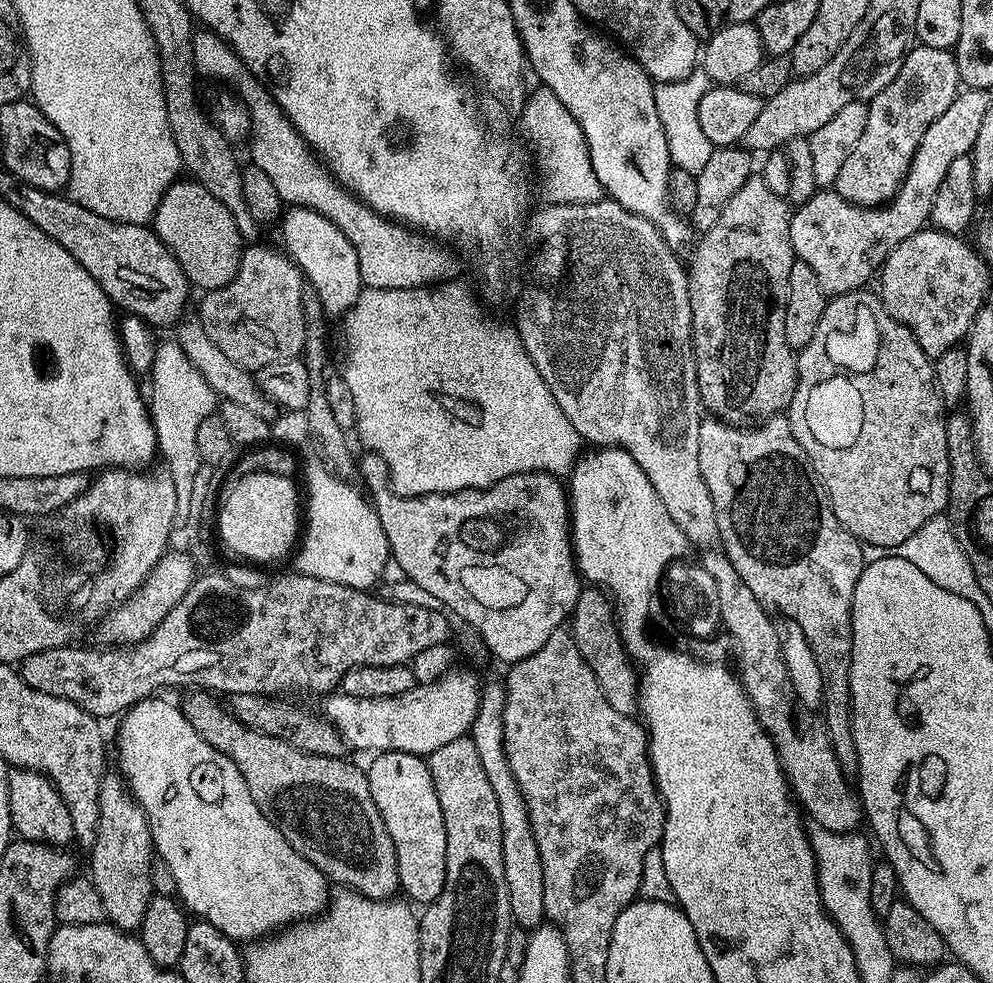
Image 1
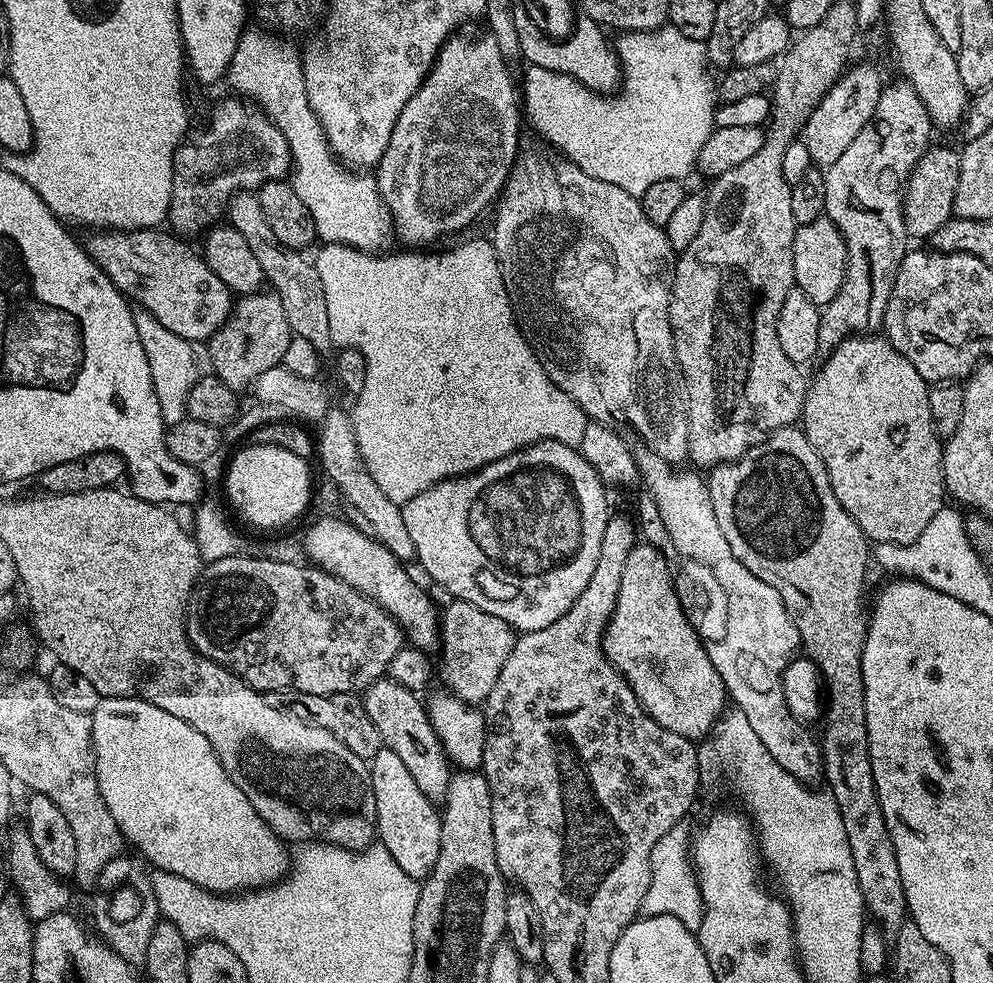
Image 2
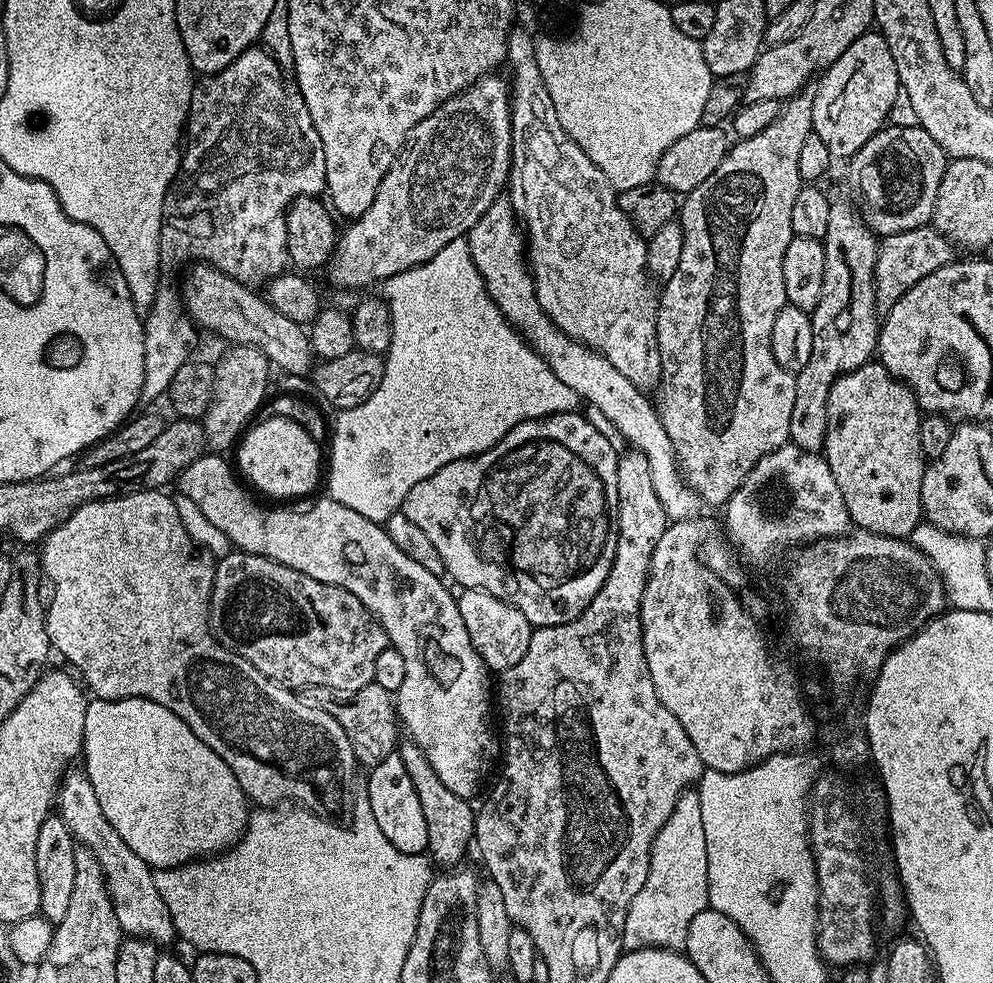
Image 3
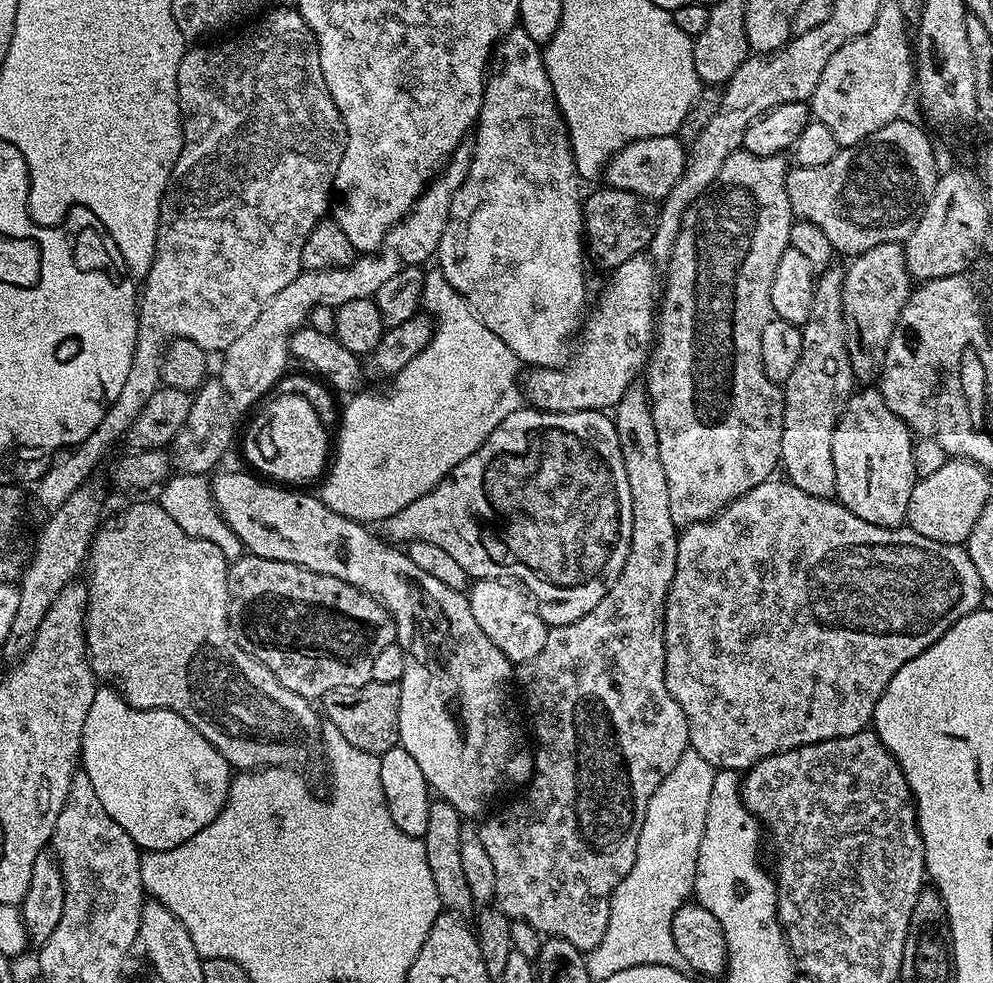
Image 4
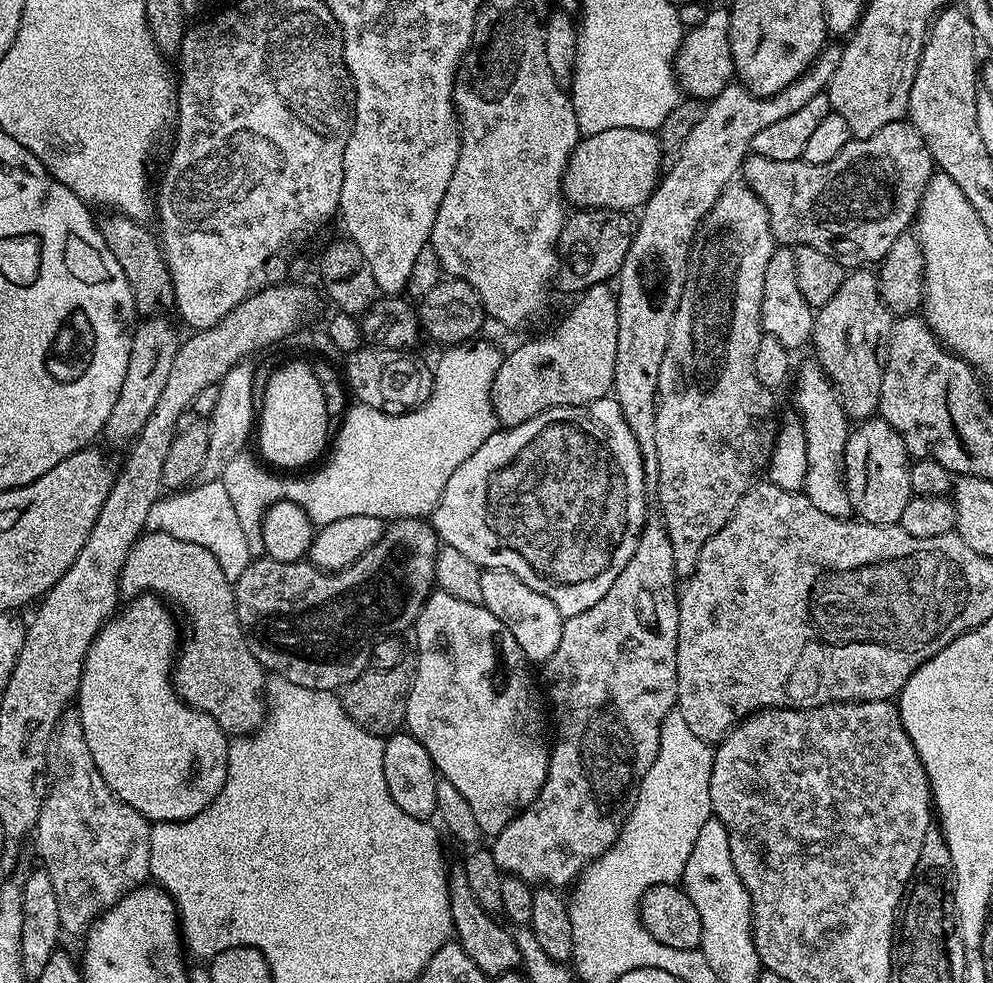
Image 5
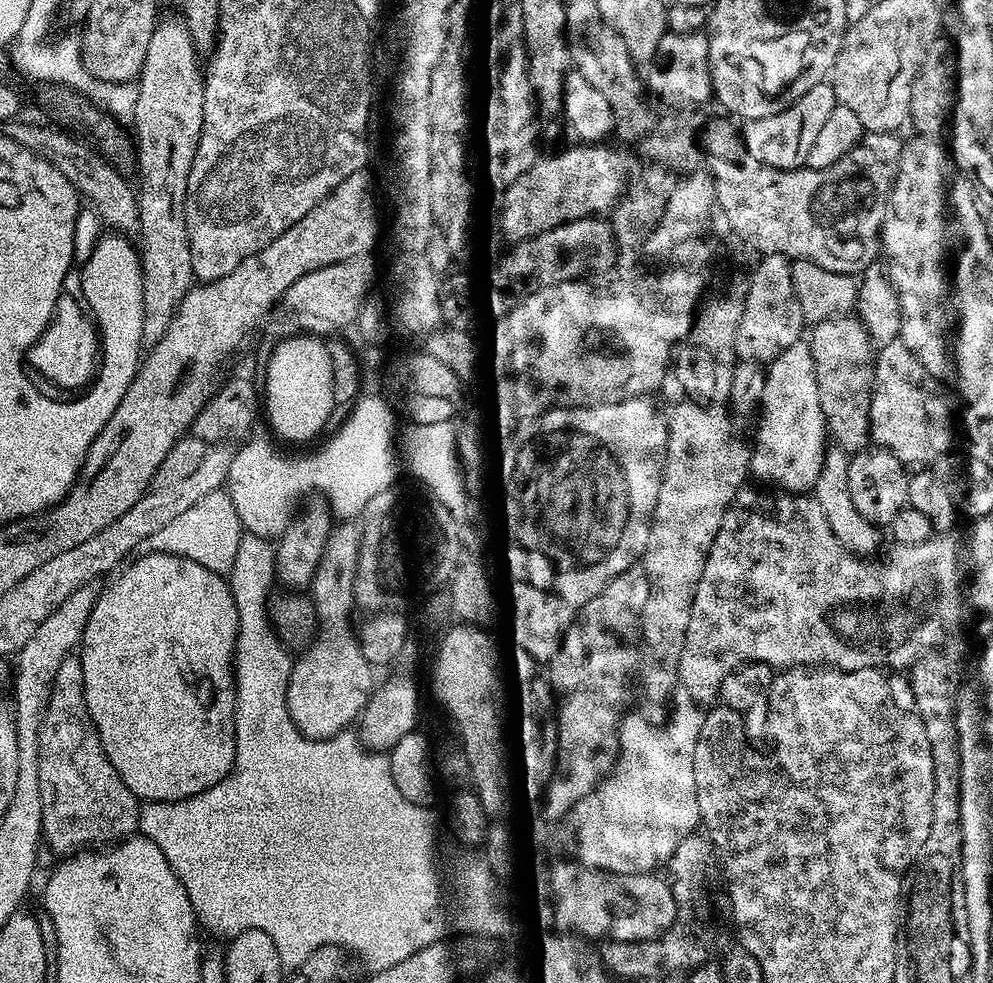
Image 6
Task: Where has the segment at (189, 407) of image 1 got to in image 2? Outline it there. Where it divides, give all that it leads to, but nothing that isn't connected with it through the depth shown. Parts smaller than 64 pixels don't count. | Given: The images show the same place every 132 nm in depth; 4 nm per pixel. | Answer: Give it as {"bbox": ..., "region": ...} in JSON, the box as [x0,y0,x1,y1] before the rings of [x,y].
{"bbox":[133,310,198,426],"region":[[[143,310],[133,311],[134,326],[138,330],[138,339],[142,342],[142,350],[146,350],[148,378],[154,386],[154,394],[158,394],[158,406],[162,410],[165,425],[171,426],[186,419],[186,398],[198,379],[196,372],[196,356],[192,353],[193,341],[178,338],[178,334],[166,330],[154,314]]]}

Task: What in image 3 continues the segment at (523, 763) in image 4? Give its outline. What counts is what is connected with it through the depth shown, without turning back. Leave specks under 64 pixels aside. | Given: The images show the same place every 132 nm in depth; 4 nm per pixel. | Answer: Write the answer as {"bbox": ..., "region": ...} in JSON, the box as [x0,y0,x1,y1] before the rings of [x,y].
{"bbox":[178,454,502,798],"region":[[[205,454],[199,456],[190,466],[186,466],[186,470],[180,473],[178,477],[178,485],[180,484],[179,495],[190,498],[198,506],[198,509],[202,510],[203,514],[206,514],[207,521],[222,530],[223,534],[226,534],[226,538],[229,539],[233,549],[249,552],[262,558],[270,558],[282,566],[290,566],[290,570],[298,570],[302,574],[310,574],[310,578],[318,578],[318,582],[326,582],[330,586],[342,586],[342,590],[350,590],[350,594],[354,594],[354,598],[358,598],[358,602],[362,602],[362,606],[366,606],[369,614],[379,622],[384,633],[388,635],[389,645],[396,648],[398,654],[402,654],[402,659],[406,661],[406,682],[402,682],[400,689],[394,693],[396,715],[403,731],[405,728],[410,739],[422,750],[422,754],[426,754],[426,758],[430,758],[430,766],[434,766],[434,770],[438,773],[438,778],[442,778],[442,786],[447,786],[449,790],[454,790],[454,794],[472,798],[472,795],[479,790],[480,783],[488,775],[490,775],[489,777],[493,775],[494,769],[498,764],[498,757],[502,752],[502,744],[498,739],[497,729],[496,732],[492,729],[492,716],[494,720],[494,688],[493,685],[492,688],[488,685],[490,669],[484,665],[484,659],[478,654],[478,650],[474,650],[474,646],[470,642],[470,634],[466,634],[466,622],[462,622],[462,614],[456,605],[457,597],[454,592],[452,596],[451,590],[443,584],[445,581],[441,577],[430,574],[430,570],[418,566],[418,562],[414,562],[414,558],[409,558],[408,555],[402,554],[402,550],[398,550],[398,546],[394,546],[394,542],[390,542],[390,534],[387,527],[381,526],[377,521],[358,514],[358,510],[350,510],[350,506],[342,506],[342,502],[338,502],[328,494],[325,494],[325,496],[317,495],[315,498],[300,498],[295,502],[280,502],[275,505],[277,508],[271,508],[268,504],[259,504],[255,500],[257,497],[242,483],[241,477],[234,471],[233,465],[229,461],[228,465],[223,460],[224,458],[220,454]]]}

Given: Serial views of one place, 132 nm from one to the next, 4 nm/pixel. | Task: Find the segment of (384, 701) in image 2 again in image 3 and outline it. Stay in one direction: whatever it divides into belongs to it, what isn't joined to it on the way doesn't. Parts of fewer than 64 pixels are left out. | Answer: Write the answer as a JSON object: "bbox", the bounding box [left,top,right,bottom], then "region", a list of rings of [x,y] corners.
{"bbox":[398,738,476,870],"region":[[[408,738],[399,745],[398,754],[402,758],[402,766],[406,766],[406,774],[410,774],[410,782],[414,782],[414,790],[418,790],[418,802],[422,802],[422,814],[426,817],[428,831],[428,850],[433,865],[441,869],[452,870],[465,863],[464,855],[473,847],[476,835],[476,812],[463,796],[454,794],[447,786],[442,786],[442,778],[438,778],[434,766],[430,766],[430,758],[422,754],[415,742]]]}

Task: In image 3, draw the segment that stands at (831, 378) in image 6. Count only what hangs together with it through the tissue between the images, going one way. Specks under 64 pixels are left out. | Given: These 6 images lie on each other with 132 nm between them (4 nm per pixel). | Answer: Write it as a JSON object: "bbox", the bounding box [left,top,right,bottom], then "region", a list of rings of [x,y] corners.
{"bbox":[876,226,954,312],"region":[[[925,226],[890,234],[879,241],[876,249],[876,310],[888,312],[910,286],[922,282],[926,274],[953,263],[954,245],[937,228]]]}

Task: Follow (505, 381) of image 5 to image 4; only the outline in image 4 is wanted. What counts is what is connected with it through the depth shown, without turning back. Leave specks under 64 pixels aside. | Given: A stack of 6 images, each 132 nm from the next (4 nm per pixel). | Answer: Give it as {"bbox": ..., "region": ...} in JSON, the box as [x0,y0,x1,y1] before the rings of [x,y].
{"bbox":[522,254,662,412],"region":[[[641,254],[628,258],[626,262],[622,262],[616,268],[611,269],[608,285],[600,292],[600,297],[596,300],[596,305],[591,305],[590,311],[587,313],[586,319],[582,324],[582,333],[584,332],[584,341],[580,344],[580,349],[575,349],[574,355],[569,359],[563,368],[535,368],[529,367],[522,376],[522,392],[526,397],[527,403],[531,407],[539,408],[541,412],[604,412],[605,410],[615,409],[617,402],[622,398],[622,394],[626,394],[628,388],[633,387],[636,375],[641,375],[642,369],[645,367],[646,361],[650,356],[650,349],[654,344],[654,329],[658,324],[658,297],[661,295],[662,288],[658,283],[656,285],[656,268],[651,255]]]}

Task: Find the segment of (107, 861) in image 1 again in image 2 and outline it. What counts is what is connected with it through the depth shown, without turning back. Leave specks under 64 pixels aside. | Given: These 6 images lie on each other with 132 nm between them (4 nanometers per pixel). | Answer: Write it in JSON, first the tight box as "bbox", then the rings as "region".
{"bbox":[92,855,162,966],"region":[[[128,855],[116,856],[99,869],[94,885],[96,893],[92,896],[92,920],[96,923],[95,931],[100,939],[114,950],[114,954],[130,965],[140,966],[146,958],[150,934],[154,934],[154,926],[162,917],[145,861],[139,855]]]}

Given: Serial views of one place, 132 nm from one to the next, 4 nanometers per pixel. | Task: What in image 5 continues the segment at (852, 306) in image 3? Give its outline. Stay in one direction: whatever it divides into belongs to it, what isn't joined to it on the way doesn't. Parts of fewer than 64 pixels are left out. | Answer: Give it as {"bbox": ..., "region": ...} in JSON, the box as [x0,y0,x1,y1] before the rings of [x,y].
{"bbox":[794,358,853,520],"region":[[[808,358],[799,368],[800,365],[794,372],[796,408],[800,411],[798,419],[806,434],[806,478],[802,491],[810,498],[810,502],[814,502],[814,506],[818,506],[818,510],[822,510],[822,514],[847,520],[853,515],[852,502],[844,481],[844,459],[850,421],[836,388],[815,359]]]}

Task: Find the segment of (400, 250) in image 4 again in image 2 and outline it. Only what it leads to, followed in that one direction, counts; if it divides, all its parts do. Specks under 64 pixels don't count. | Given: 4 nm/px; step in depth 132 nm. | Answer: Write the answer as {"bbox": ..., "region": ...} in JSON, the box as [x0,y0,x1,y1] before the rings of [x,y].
{"bbox":[374,34,522,244],"region":[[[453,34],[448,37],[447,42],[440,48],[440,53],[436,55],[436,63],[428,72],[428,76],[420,84],[420,89],[406,102],[402,108],[402,114],[398,116],[398,122],[390,134],[390,142],[382,154],[380,163],[375,169],[374,175],[376,185],[380,191],[380,196],[384,199],[384,204],[392,214],[392,227],[395,235],[404,244],[428,244],[431,240],[436,240],[439,236],[448,236],[451,232],[460,232],[463,228],[468,228],[488,207],[491,209],[497,203],[498,197],[503,191],[504,184],[508,181],[508,173],[512,170],[512,165],[516,162],[520,144],[520,120],[522,124],[522,96],[518,91],[518,84],[512,81],[512,72],[509,61],[498,50],[498,42],[487,34],[481,36],[460,36],[464,34]]]}

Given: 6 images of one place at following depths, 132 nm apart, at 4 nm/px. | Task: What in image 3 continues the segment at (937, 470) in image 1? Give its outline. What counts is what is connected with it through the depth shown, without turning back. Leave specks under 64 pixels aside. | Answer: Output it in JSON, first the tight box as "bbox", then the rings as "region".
{"bbox":[822,362,926,540],"region":[[[879,362],[863,364],[858,370],[840,376],[834,382],[834,386],[830,386],[830,394],[826,402],[826,442],[822,454],[834,474],[834,482],[838,482],[838,490],[842,490],[842,502],[846,502],[848,519],[857,529],[903,540],[911,537],[914,529],[922,523],[922,498],[920,495],[922,494],[922,478],[924,477],[926,461],[922,454],[922,442],[918,440],[918,426],[920,425],[921,415],[921,406],[914,398],[914,394],[908,388],[908,385],[891,376],[884,365]]]}

